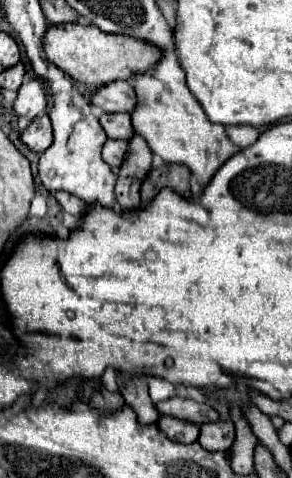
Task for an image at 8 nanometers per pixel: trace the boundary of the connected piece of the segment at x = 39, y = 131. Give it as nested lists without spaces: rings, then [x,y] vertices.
[[[42,114],[32,120],[32,124],[22,132],[22,142],[28,144],[34,152],[44,152],[52,144],[52,122],[48,114]]]

